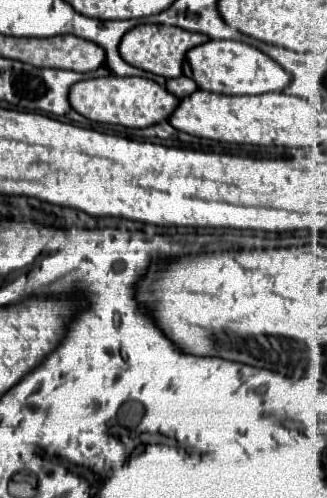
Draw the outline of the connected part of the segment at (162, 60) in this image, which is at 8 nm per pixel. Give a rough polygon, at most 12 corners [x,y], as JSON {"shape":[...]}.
{"shape":[[140,24],[120,56],[164,78],[182,76],[186,52],[210,38],[178,26]]}

